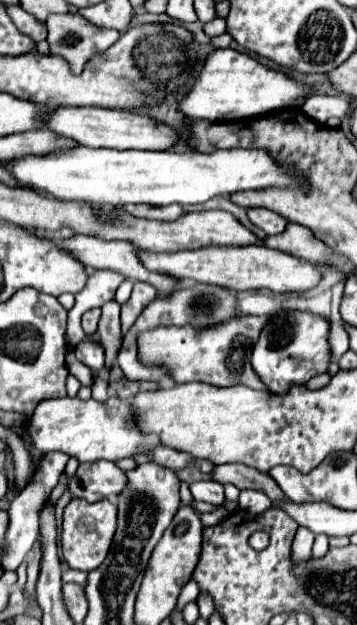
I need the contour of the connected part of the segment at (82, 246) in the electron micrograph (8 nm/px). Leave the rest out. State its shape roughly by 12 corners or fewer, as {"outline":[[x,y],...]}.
{"outline":[[93,236],[55,240],[85,266],[115,270],[149,282],[159,292],[179,288],[175,278],[149,272],[139,250],[123,240]]}

